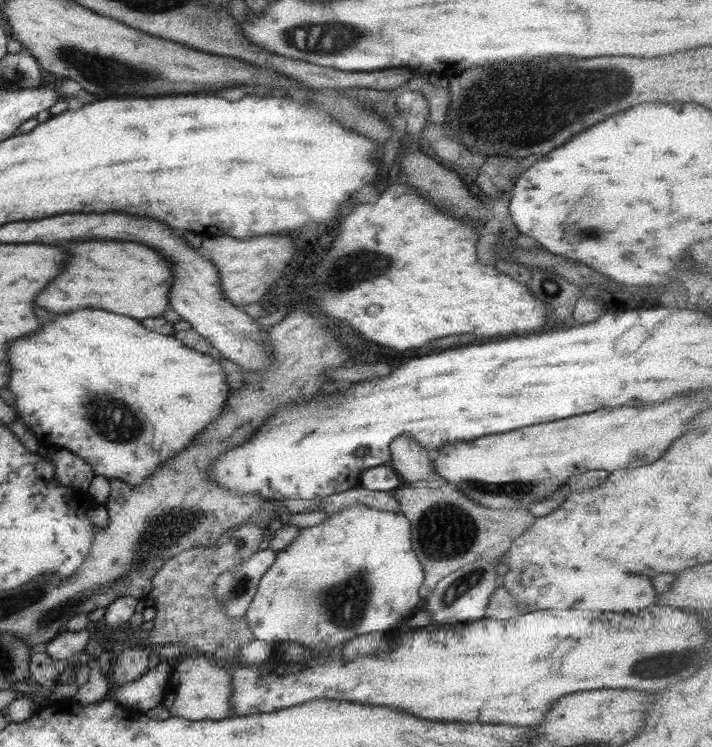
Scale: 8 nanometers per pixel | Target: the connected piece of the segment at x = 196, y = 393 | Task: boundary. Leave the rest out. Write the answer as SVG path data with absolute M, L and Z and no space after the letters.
M77 310L73 314L57 316L55 320L45 322L37 334L13 342L9 346L7 356L9 356L9 366L11 366L11 378L9 378L7 388L9 392L13 392L13 398L15 398L13 402L17 406L13 410L19 421L30 430L40 444L68 450L82 458L91 467L94 476L104 476L106 479L116 478L129 486L141 484L162 462L173 458L189 446L190 442L195 440L197 435L221 414L231 391L225 372L219 363L220 357L215 353L200 353L185 346L172 335L145 330L135 319L119 316L119 314L109 314L103 310Z

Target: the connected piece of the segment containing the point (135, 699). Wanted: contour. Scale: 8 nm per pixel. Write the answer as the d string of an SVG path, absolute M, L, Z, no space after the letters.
M162 659L137 680L118 686L115 691L116 702L139 713L145 713L149 708L161 705L170 677L169 665Z

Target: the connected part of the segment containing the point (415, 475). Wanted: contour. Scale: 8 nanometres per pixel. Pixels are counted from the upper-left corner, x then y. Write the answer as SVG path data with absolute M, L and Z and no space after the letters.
M398 434L388 444L389 466L403 484L417 483L417 480L432 482L436 476L430 464L431 453L423 448L412 436Z

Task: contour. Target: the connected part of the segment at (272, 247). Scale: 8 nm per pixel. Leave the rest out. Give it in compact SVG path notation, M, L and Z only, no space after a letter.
M229 236L206 237L200 247L209 252L210 261L218 270L221 294L238 307L257 302L269 288L273 288L283 278L289 260L295 256L295 244L289 238L279 236L259 236L251 242L241 242Z

